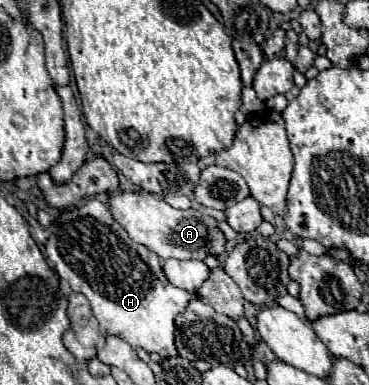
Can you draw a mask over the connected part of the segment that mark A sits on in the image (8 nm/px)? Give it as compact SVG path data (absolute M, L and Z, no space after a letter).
M149 191L113 193L109 197L109 209L113 219L127 231L127 235L157 253L161 259L205 259L207 255L221 255L225 251L225 237L217 229L217 221L201 215L195 209L179 211L163 201L163 197Z

